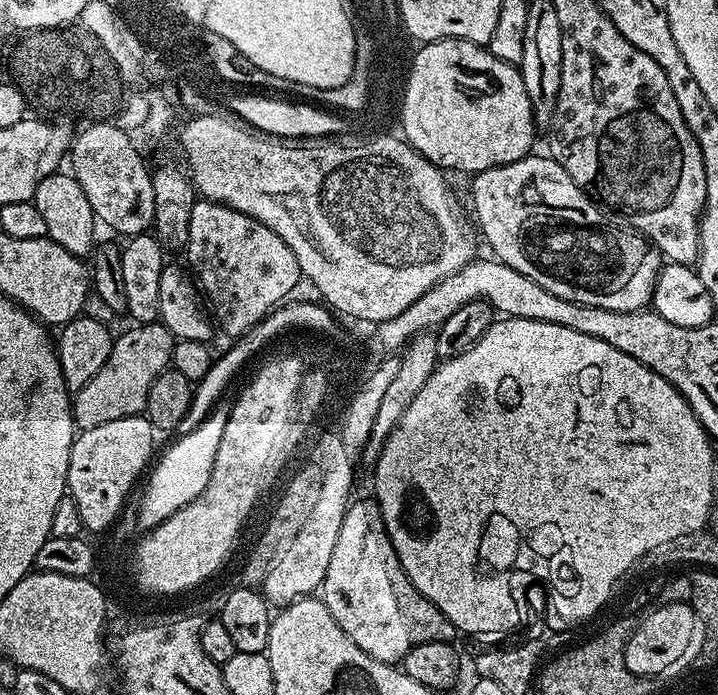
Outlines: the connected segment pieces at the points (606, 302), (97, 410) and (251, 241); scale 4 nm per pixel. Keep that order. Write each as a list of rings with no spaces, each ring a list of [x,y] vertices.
[[[536,155],[523,156],[518,162],[510,162],[506,166],[498,166],[485,172],[478,172],[471,177],[472,208],[476,211],[477,222],[480,223],[478,232],[483,243],[485,240],[492,247],[491,255],[495,259],[501,260],[506,266],[514,266],[514,270],[518,270],[518,274],[526,274],[526,278],[534,278],[534,282],[538,282],[538,286],[542,286],[542,290],[550,290],[550,294],[558,294],[558,298],[566,298],[570,302],[578,302],[586,306],[598,306],[602,310],[638,312],[647,309],[652,303],[656,279],[659,278],[662,267],[662,257],[659,250],[652,247],[648,237],[641,236],[639,232],[629,230],[627,227],[609,219],[598,205],[576,185],[574,178],[570,178],[570,174],[566,174],[566,170],[562,170],[562,166],[558,166],[556,160],[547,155],[544,155],[545,157]]]
[[[153,322],[151,324],[136,324],[129,332],[124,332],[112,341],[110,358],[106,358],[106,366],[82,386],[80,392],[75,393],[72,400],[72,419],[77,429],[83,430],[102,426],[102,422],[114,422],[114,418],[126,418],[127,416],[138,416],[145,411],[147,398],[155,380],[170,368],[172,362],[172,346],[174,337],[172,331],[164,324]]]
[[[203,198],[197,199],[196,205],[190,210],[190,234],[186,255],[186,264],[196,281],[197,289],[202,293],[219,331],[221,328],[229,338],[241,337],[250,331],[277,305],[287,301],[293,295],[291,292],[295,290],[296,283],[301,283],[302,280],[294,250],[290,250],[286,242],[282,242],[282,238],[278,238],[278,234],[270,230],[270,226],[262,226],[262,222],[230,206]]]

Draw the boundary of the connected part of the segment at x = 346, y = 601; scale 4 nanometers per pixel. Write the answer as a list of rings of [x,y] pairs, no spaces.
[[[353,499],[346,510],[346,518],[342,518],[342,530],[338,530],[338,542],[334,545],[334,555],[330,557],[330,566],[326,569],[326,578],[322,585],[324,605],[334,614],[334,622],[346,630],[348,637],[370,658],[378,658],[378,662],[399,665],[407,652],[414,646],[442,640],[455,641],[458,633],[456,627],[422,595],[410,582],[410,578],[402,570],[398,554],[392,545],[392,539],[382,518],[382,510],[375,499]]]

